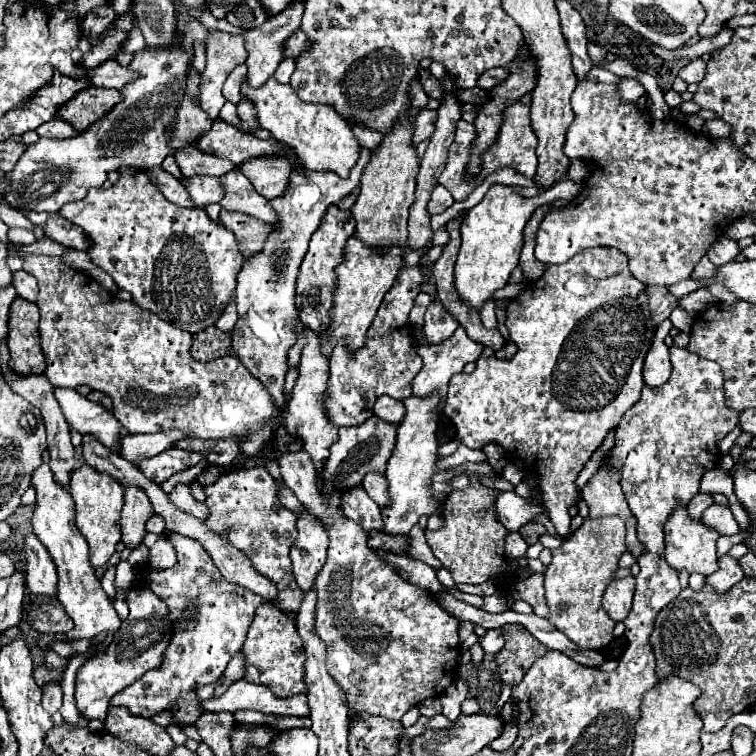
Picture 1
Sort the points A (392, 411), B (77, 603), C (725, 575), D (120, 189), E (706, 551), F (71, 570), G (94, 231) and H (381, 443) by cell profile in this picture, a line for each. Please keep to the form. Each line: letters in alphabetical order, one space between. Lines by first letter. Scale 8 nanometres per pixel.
A
B F
C
D G
E
H

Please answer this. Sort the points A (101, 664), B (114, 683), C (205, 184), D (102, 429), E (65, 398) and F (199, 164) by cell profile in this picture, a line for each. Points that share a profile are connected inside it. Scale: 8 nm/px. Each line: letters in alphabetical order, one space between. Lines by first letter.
A B
C
D E
F

